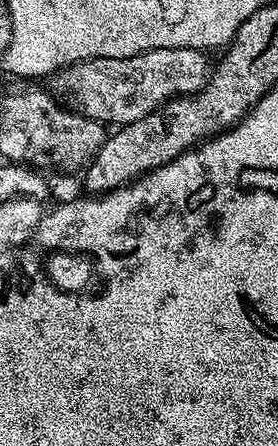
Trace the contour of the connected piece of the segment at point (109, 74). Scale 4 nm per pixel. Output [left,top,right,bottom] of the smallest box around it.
[53,47,212,125]

